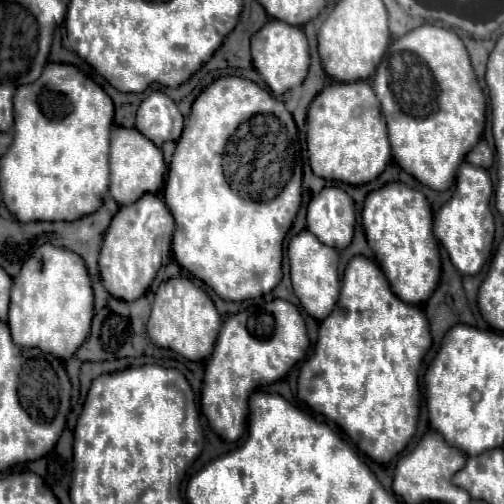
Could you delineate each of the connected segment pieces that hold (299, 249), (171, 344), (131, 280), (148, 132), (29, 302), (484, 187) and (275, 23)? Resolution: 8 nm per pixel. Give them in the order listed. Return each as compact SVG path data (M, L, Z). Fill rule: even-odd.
M302 230L288 244L290 258L290 278L294 286L294 294L298 296L302 308L314 316L316 320L324 320L338 300L340 278L338 278L338 252L326 244L322 244L314 234Z
M178 276L170 278L168 282L162 282L156 292L148 320L148 336L156 346L170 348L192 362L200 362L210 356L220 324L222 318L210 296L192 280Z
M144 194L138 202L122 206L112 218L100 250L100 278L104 288L120 300L138 300L163 265L161 246L170 246L175 228L174 218L159 194Z
M152 92L142 100L136 114L136 130L150 138L158 148L166 140L178 140L182 134L182 114L174 100L164 92Z
M42 244L22 264L20 274L14 278L8 314L12 340L16 346L40 348L68 360L90 332L94 316L92 306L92 284L84 260L66 248Z
M464 162L458 170L456 190L452 198L434 216L434 236L446 248L452 264L462 274L478 274L490 258L494 240L494 216L490 212L492 180L484 168Z
M268 20L250 40L252 48L252 62L256 72L262 76L266 86L276 94L282 96L286 90L304 82L310 56L308 56L308 40L300 26L290 26L282 20Z

